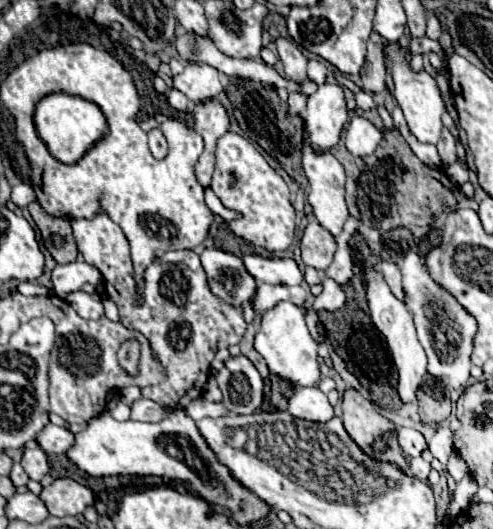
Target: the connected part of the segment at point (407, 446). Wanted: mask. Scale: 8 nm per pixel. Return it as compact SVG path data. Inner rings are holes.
M398 428L398 442L406 456L420 456L426 450L424 436L414 428Z

